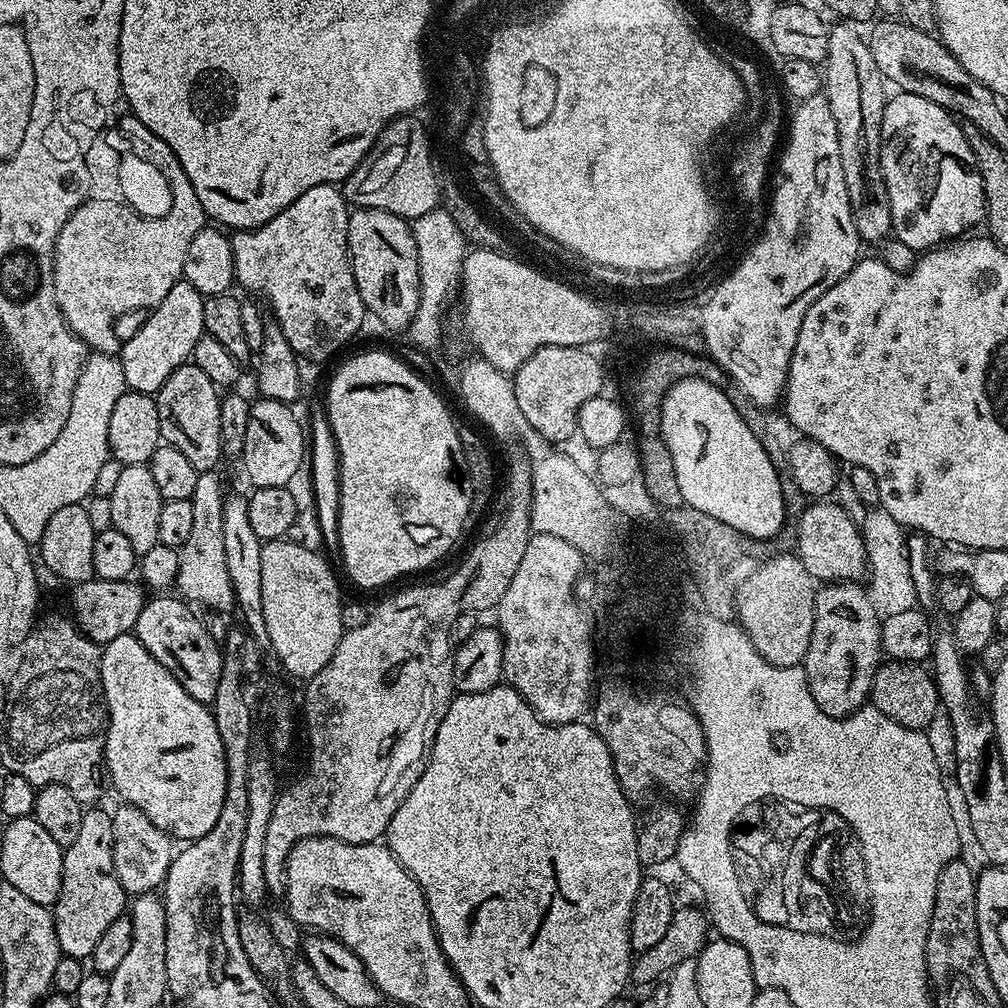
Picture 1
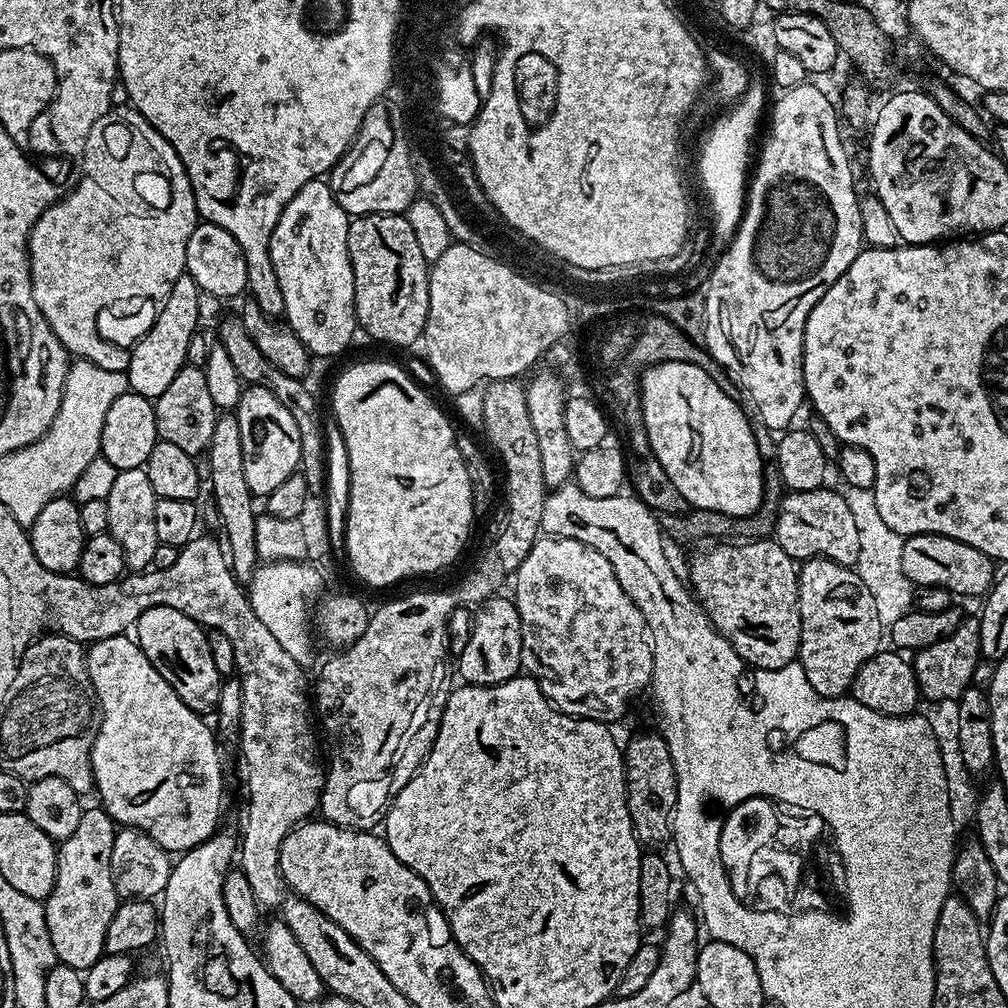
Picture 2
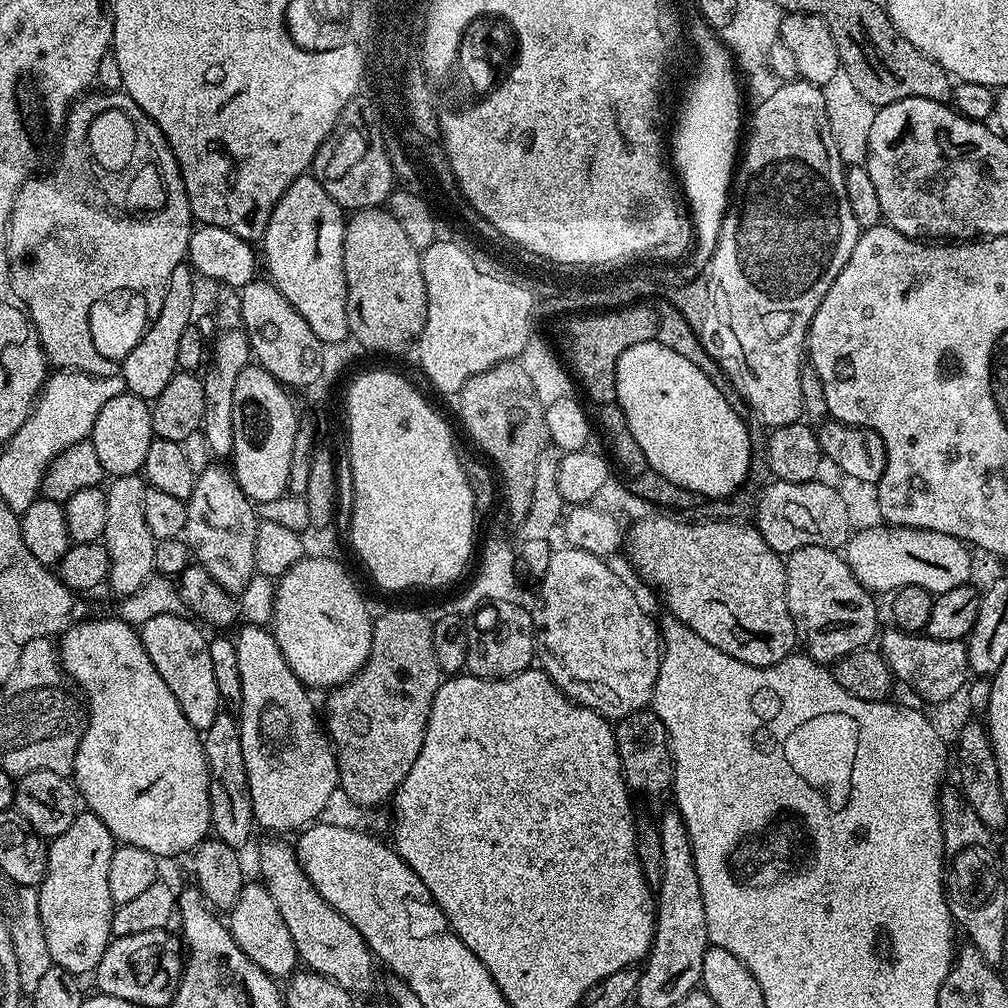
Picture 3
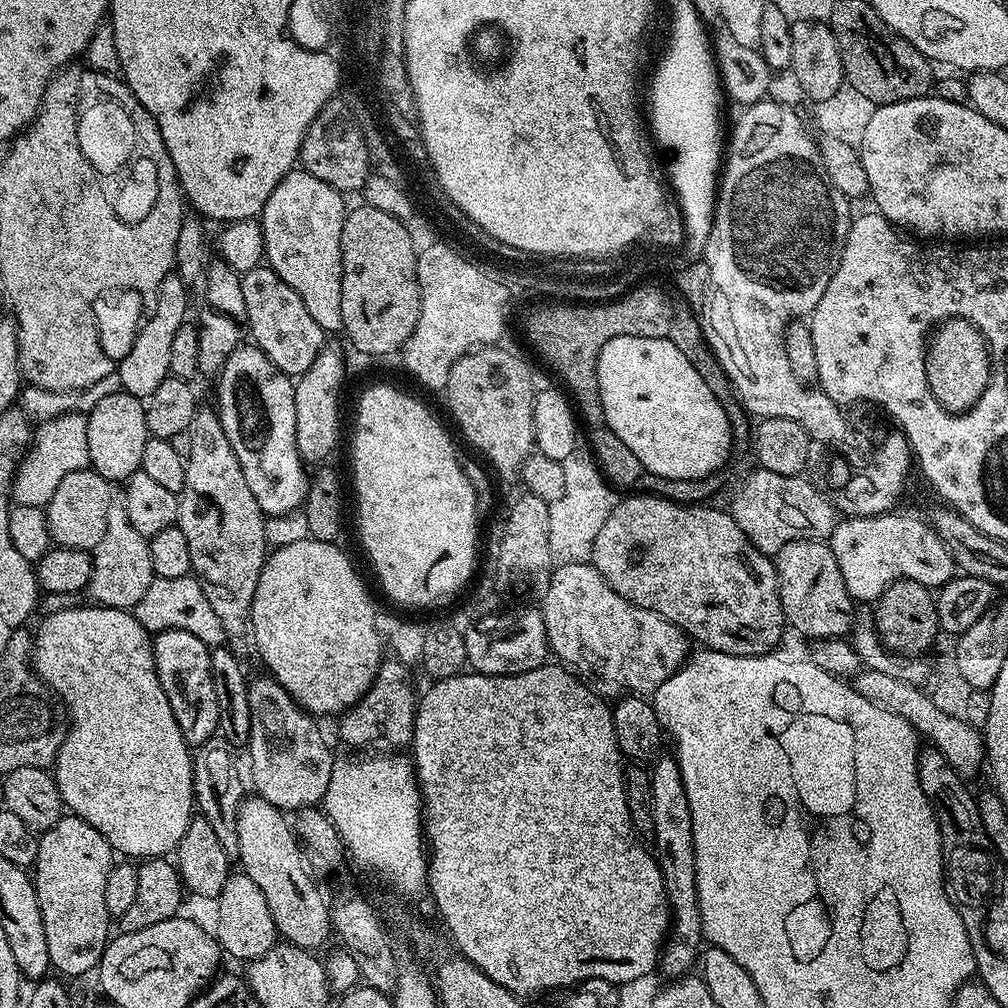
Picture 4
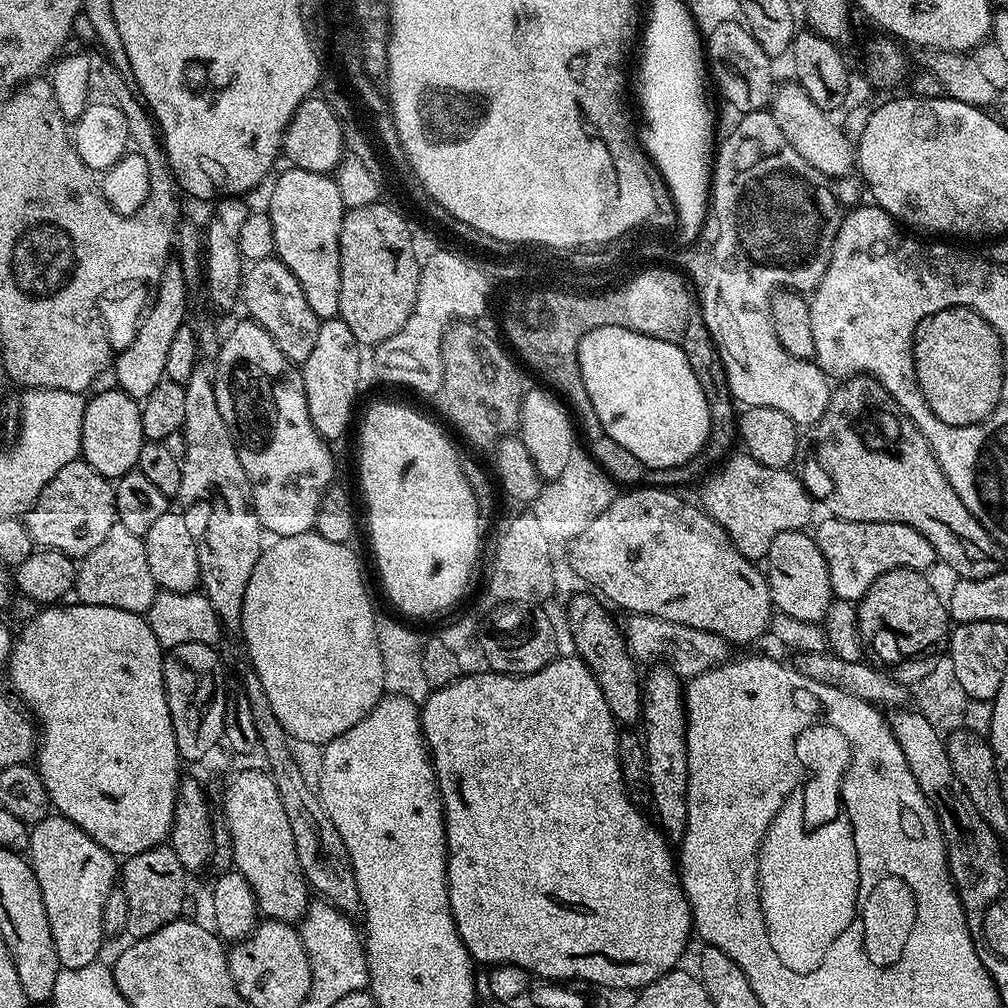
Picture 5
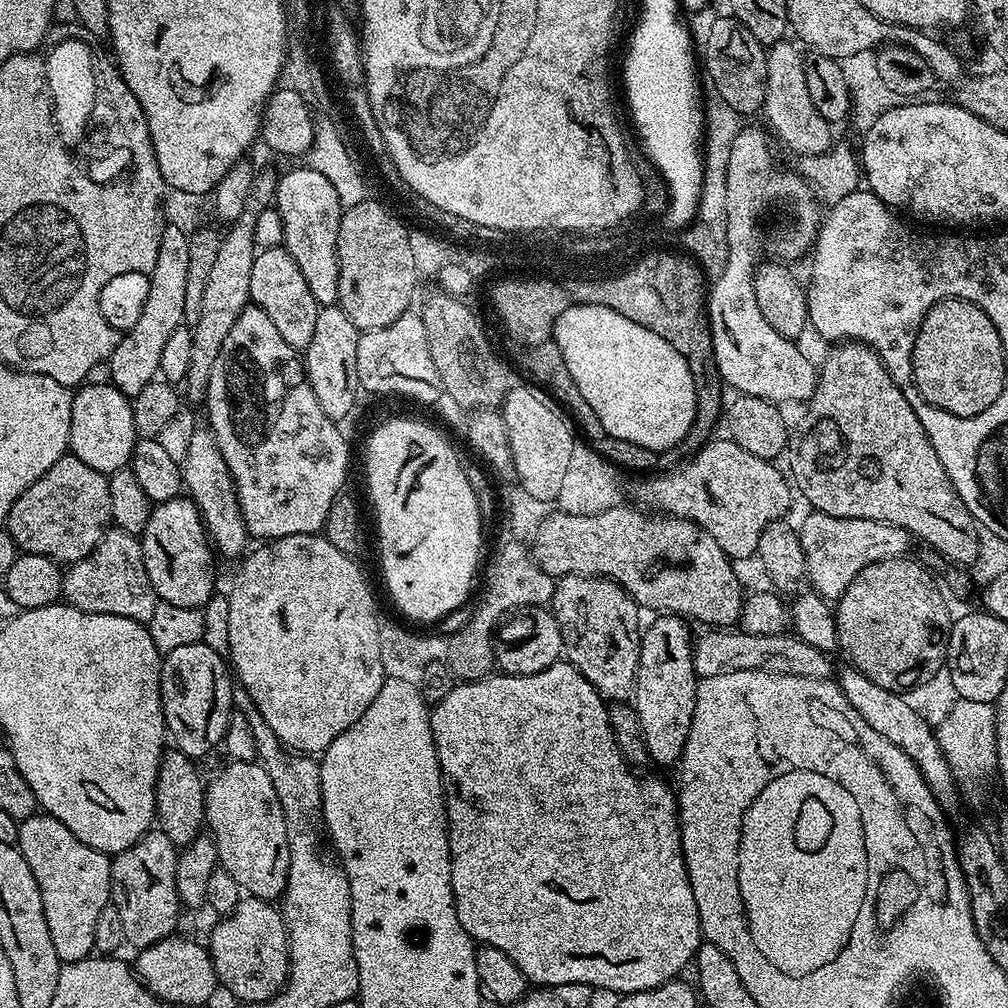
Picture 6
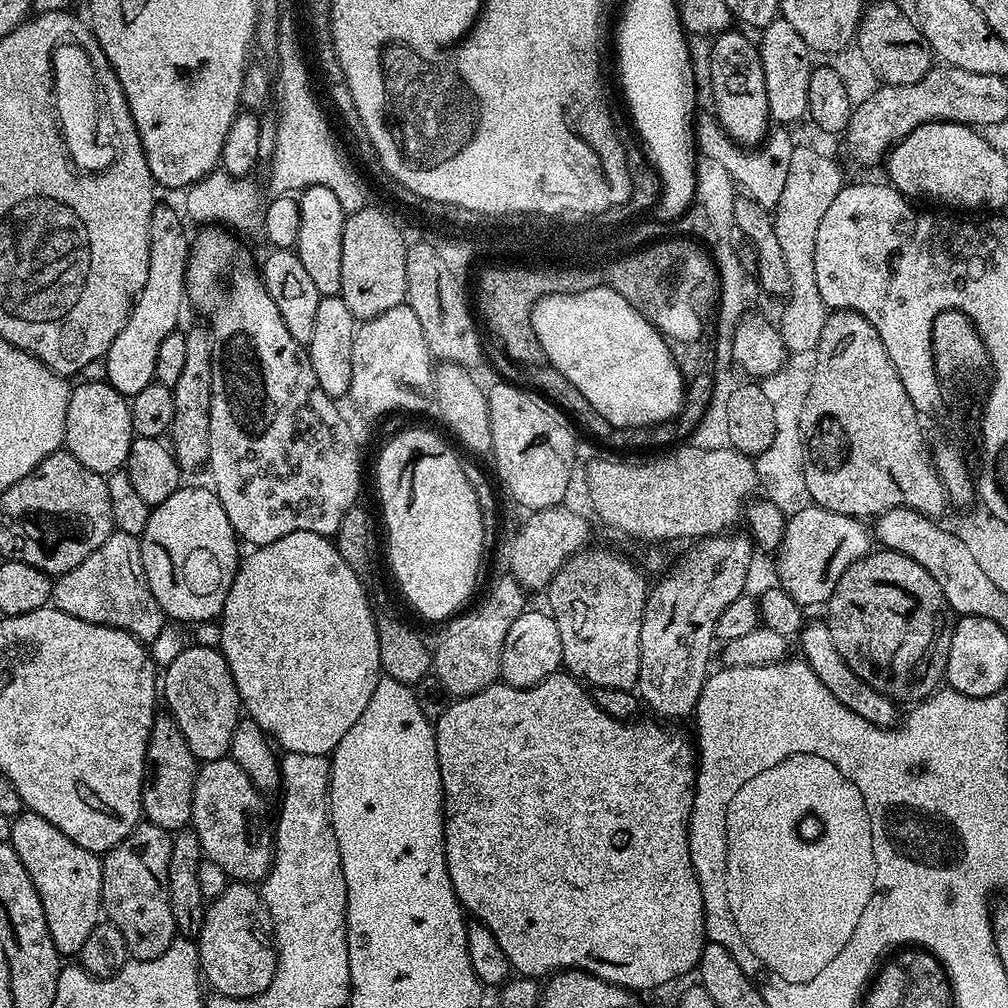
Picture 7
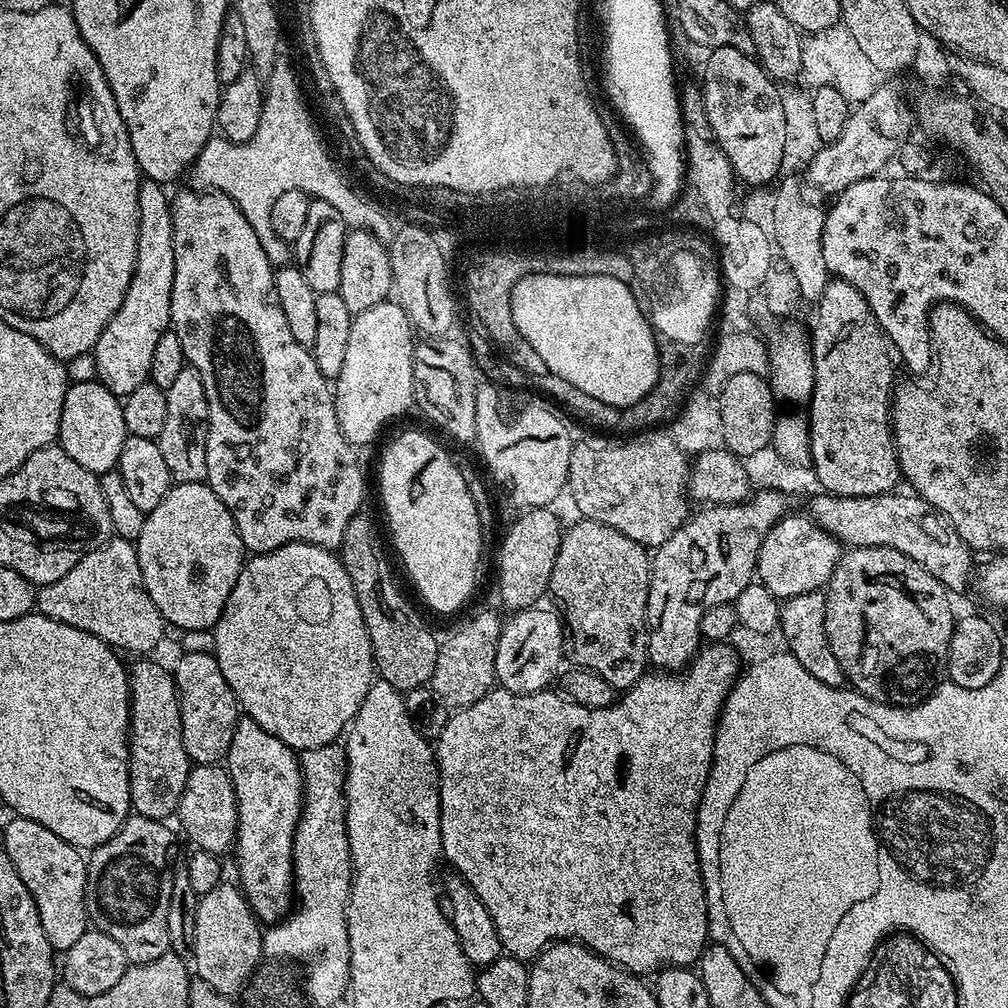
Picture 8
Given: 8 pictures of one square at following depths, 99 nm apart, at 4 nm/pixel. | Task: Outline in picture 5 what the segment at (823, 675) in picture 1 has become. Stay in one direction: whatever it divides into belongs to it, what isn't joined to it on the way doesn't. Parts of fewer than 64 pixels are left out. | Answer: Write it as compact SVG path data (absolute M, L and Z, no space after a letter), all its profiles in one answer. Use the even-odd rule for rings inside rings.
M804 530L778 534L778 538L770 542L767 564L766 575L773 609L782 614L790 614L790 618L798 618L802 622L820 624L828 615L828 607L832 605L834 597L830 570L815 539Z

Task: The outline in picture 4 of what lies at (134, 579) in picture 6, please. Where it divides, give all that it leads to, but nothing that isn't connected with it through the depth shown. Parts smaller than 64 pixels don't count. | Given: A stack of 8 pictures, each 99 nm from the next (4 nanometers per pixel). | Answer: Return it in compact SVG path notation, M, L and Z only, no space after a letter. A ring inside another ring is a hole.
M113 503L106 522L106 534L102 534L102 542L91 549L92 573L86 592L96 599L93 601L97 605L132 610L141 601L154 577L148 542L149 537L138 534L138 530L130 526L123 503Z

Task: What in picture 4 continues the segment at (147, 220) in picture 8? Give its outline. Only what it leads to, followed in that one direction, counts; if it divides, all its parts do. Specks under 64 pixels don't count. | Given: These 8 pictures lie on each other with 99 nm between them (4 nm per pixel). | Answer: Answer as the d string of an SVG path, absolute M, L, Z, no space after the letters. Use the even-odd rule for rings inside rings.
M177 274L162 278L162 286L156 291L155 301L151 305L152 317L139 325L130 352L118 362L121 389L131 396L146 398L154 394L154 390L158 390L158 386L162 386L162 382L170 374L170 349L174 334L178 331L178 326L189 319L188 294L190 288Z

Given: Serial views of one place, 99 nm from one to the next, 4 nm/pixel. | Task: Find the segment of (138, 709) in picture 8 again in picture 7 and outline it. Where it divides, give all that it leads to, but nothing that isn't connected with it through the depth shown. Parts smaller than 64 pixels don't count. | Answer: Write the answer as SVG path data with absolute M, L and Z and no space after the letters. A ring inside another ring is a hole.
M167 714L157 715L152 723L152 733L148 739L147 767L150 769L144 774L144 789L142 790L142 816L147 823L175 834L182 828L189 827L192 823L192 799L194 798L194 782L198 771L196 755L186 746L186 738L182 738L182 730L172 721Z

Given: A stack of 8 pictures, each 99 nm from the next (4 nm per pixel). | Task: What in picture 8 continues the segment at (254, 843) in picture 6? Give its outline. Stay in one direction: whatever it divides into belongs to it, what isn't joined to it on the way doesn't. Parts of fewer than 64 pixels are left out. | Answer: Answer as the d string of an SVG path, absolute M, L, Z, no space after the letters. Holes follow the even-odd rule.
M215 764L195 765L188 773L186 790L182 790L178 817L184 832L196 843L195 847L202 852L224 854L236 842L238 826L238 806L232 780L227 767Z

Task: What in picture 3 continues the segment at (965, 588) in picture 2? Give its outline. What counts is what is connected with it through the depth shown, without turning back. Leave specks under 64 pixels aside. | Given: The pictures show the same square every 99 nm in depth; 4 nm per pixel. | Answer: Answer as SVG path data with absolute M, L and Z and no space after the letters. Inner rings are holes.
M895 526L853 531L842 552L854 578L873 594L892 594L906 586L922 586L922 590L933 594L954 590L973 579L971 554L969 545L953 536L934 530Z

